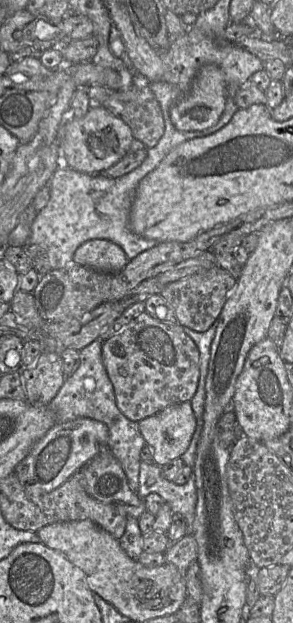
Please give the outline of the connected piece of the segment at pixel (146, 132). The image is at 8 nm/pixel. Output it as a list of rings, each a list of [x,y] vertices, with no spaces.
[[[134,73],[134,83],[129,89],[112,91],[101,105],[127,123],[131,128],[134,139],[141,141],[146,148],[156,146],[164,134],[165,122],[161,106],[150,89],[149,82],[144,77],[138,77]]]

